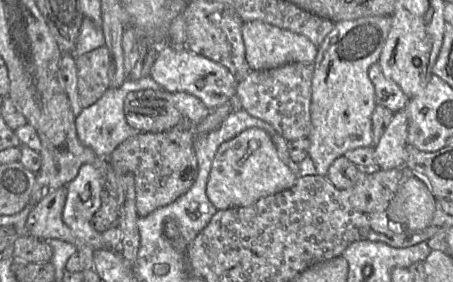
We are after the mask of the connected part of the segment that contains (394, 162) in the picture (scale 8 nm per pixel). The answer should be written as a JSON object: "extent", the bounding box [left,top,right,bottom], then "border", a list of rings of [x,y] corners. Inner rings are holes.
{"extent":[374,109,409,170],"border":[[[405,109],[394,113],[389,126],[374,147],[378,169],[389,170],[406,164],[406,145],[409,120]]]}

